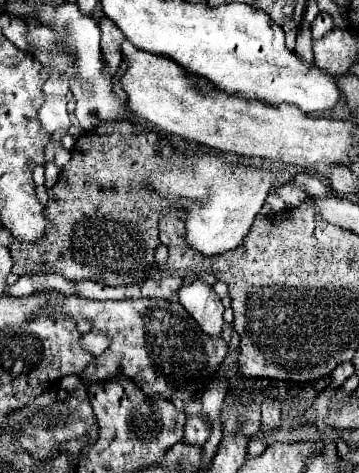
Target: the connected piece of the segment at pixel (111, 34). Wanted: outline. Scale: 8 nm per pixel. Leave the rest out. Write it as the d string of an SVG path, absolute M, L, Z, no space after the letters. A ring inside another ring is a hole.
M102 18L98 24L100 24L100 30L102 30L100 48L102 48L102 54L104 54L104 60L110 68L118 68L120 62L122 62L124 34L122 34L122 30L118 30L118 26L114 26L114 22L110 22L110 18Z

